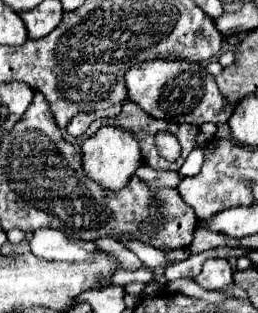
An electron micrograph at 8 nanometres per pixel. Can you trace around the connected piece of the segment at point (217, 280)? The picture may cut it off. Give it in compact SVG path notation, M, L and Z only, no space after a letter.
M210 258L204 262L202 272L194 278L204 290L224 290L232 284L234 270L224 258Z

